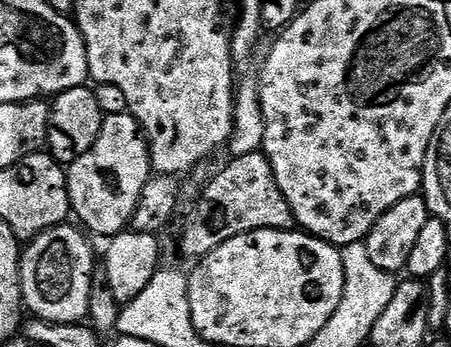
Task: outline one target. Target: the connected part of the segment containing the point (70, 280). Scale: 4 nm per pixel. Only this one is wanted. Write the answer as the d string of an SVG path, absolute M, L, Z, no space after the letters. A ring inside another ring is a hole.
M65 223L47 229L23 246L20 259L20 290L27 312L33 318L54 324L72 325L87 318L92 276L98 268L97 250L96 253L92 250L87 239L89 240L83 228Z

